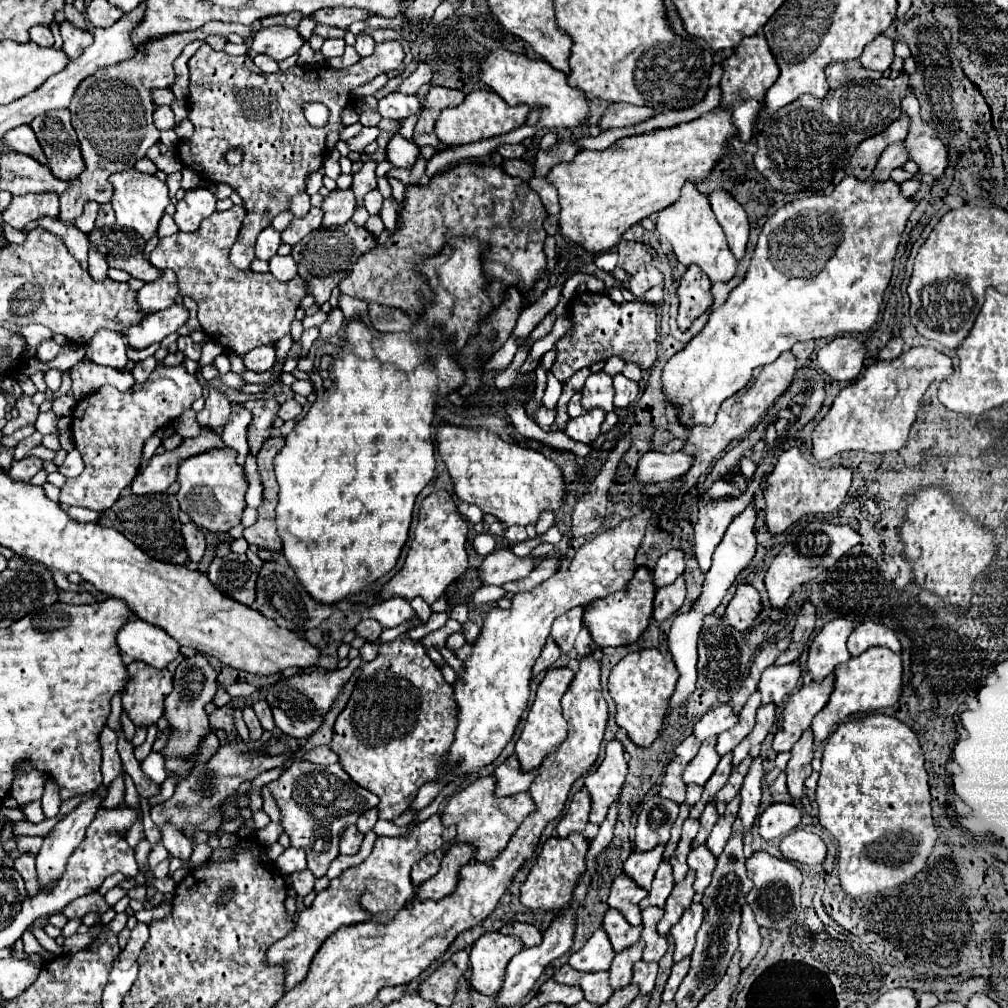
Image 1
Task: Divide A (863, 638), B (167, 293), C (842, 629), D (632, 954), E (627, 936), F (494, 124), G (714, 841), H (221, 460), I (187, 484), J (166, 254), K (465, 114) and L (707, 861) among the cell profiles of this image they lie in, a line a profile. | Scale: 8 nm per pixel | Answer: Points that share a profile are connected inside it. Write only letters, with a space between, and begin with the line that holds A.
A
B
C
D
E
F K
G
H I
J
L

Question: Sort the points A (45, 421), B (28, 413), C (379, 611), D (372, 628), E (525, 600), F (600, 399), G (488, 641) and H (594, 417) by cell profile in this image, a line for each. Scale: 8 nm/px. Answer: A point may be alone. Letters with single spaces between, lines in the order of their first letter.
A
B
C
D
E G
F
H

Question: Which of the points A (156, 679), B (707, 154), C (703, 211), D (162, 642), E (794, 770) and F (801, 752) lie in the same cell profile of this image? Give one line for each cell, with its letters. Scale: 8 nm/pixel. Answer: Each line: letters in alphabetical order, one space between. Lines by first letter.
A
B
C
D
E F

